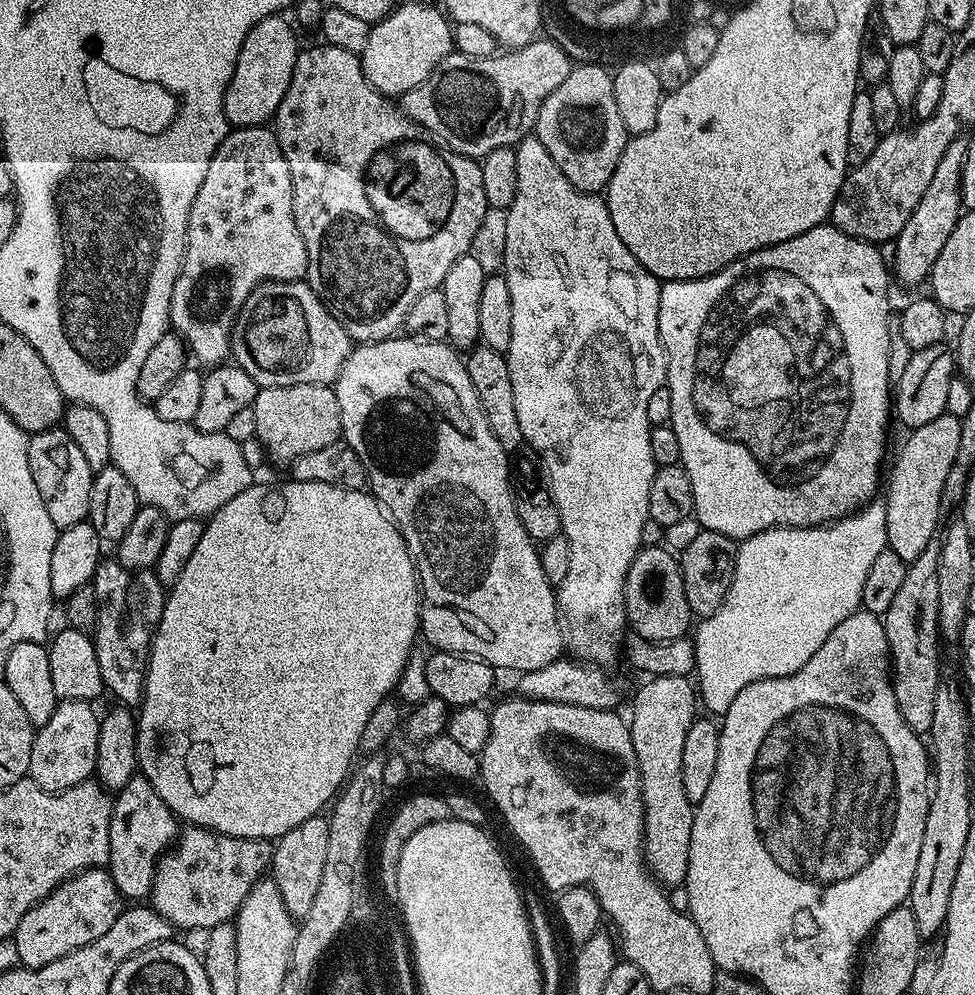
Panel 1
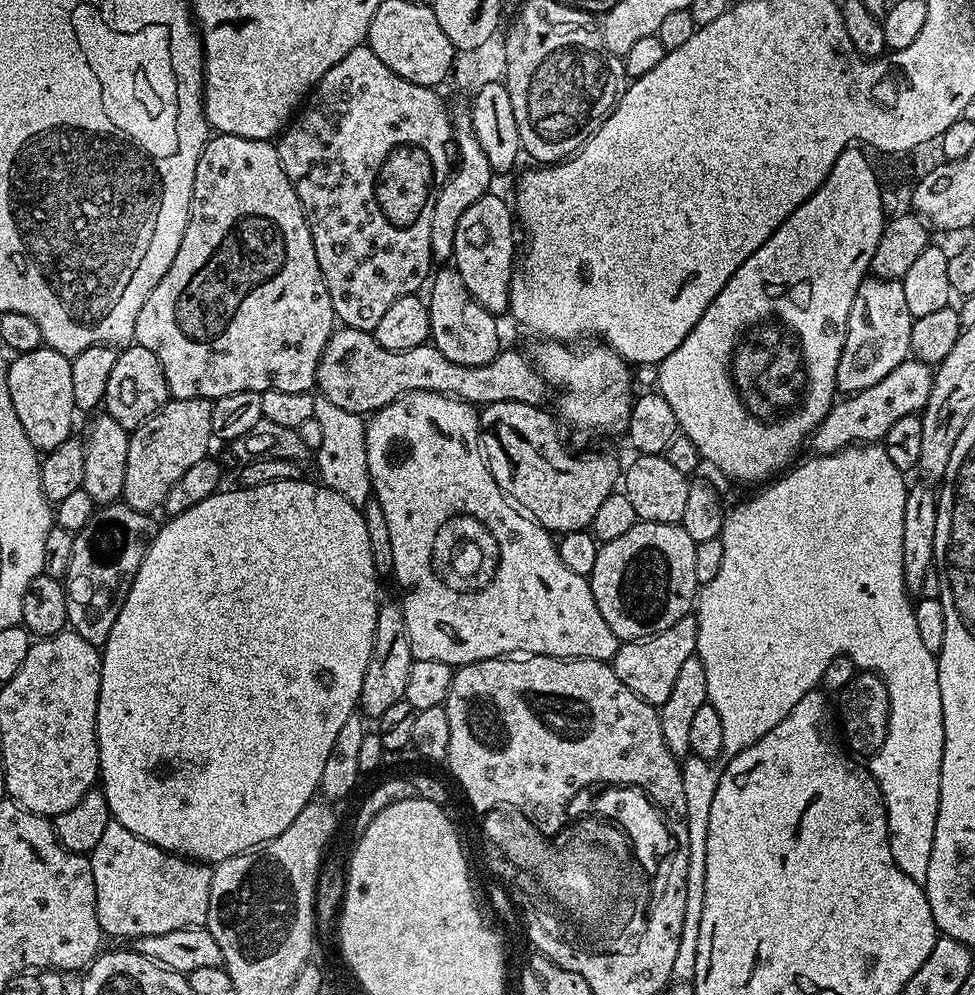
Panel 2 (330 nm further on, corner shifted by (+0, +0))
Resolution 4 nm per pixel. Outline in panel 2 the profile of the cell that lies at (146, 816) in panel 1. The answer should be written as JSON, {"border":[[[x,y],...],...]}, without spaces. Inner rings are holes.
{"border":[[[109,819],[90,859],[94,870],[96,913],[105,937],[121,936],[128,942],[135,942],[143,936],[207,925],[212,881],[209,865],[164,852],[138,838],[138,834],[130,834],[126,826],[113,819]]]}

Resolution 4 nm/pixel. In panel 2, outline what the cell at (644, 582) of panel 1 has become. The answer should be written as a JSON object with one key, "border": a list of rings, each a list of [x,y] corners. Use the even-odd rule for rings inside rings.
{"border":[[[641,520],[626,534],[600,544],[590,577],[594,602],[617,640],[646,640],[693,611],[698,595],[694,574],[696,542],[677,524]]]}

